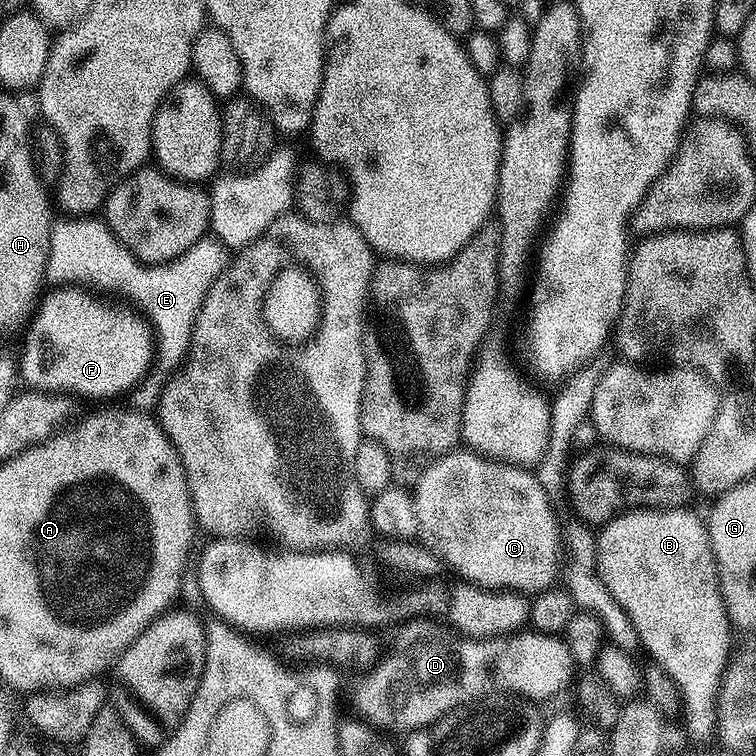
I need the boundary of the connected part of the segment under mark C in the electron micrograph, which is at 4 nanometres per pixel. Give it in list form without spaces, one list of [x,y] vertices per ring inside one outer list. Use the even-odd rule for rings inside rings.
[[[453,450],[440,460],[435,460],[426,471],[417,478],[414,485],[416,509],[418,510],[419,539],[427,544],[430,550],[439,554],[441,561],[453,568],[459,579],[470,584],[477,584],[480,588],[493,590],[511,590],[521,594],[535,594],[553,587],[558,580],[558,567],[561,563],[562,552],[562,524],[556,521],[556,512],[552,509],[553,497],[544,489],[542,482],[538,482],[535,471],[518,464],[503,464],[500,460],[487,459],[471,450]]]

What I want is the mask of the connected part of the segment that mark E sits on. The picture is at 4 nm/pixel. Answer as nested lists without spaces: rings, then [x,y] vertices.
[[[57,219],[50,230],[47,283],[79,286],[100,294],[117,292],[124,299],[121,301],[134,306],[148,321],[154,333],[155,363],[179,369],[186,360],[202,302],[210,286],[228,269],[230,249],[218,239],[205,238],[165,264],[144,264],[109,230],[103,219],[63,219]]]

